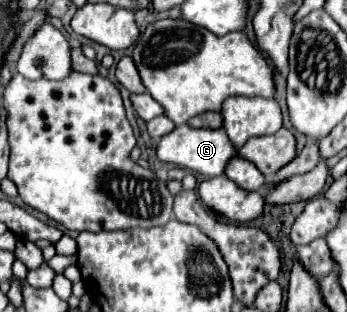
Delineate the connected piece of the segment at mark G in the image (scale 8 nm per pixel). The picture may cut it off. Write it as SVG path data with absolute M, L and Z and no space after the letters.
M188 124L176 126L170 134L166 134L160 142L158 142L158 158L162 162L170 162L170 164L178 164L180 168L192 170L196 174L202 174L206 178L212 176L220 176L228 164L228 160L232 160L234 156L238 156L238 150L234 144L230 144L228 134L224 132L224 128L218 130L210 130L210 128L192 128Z

